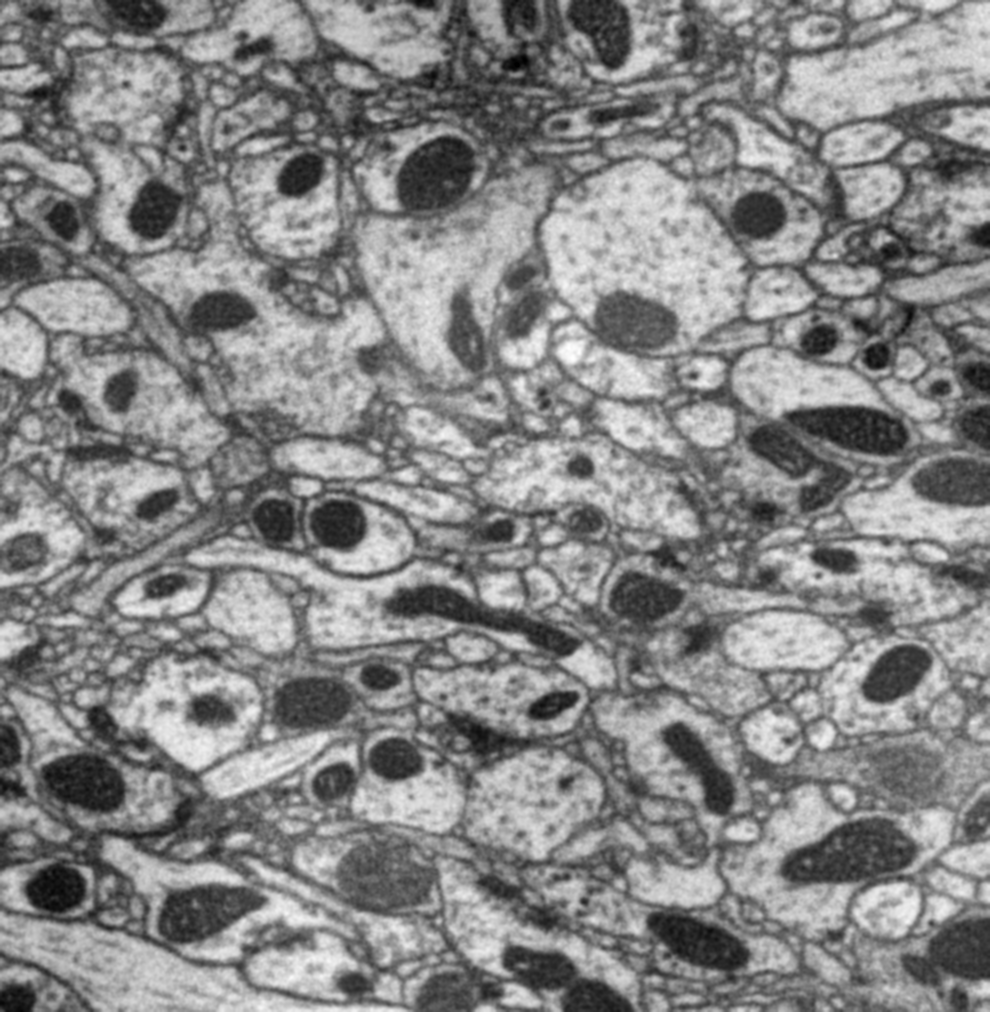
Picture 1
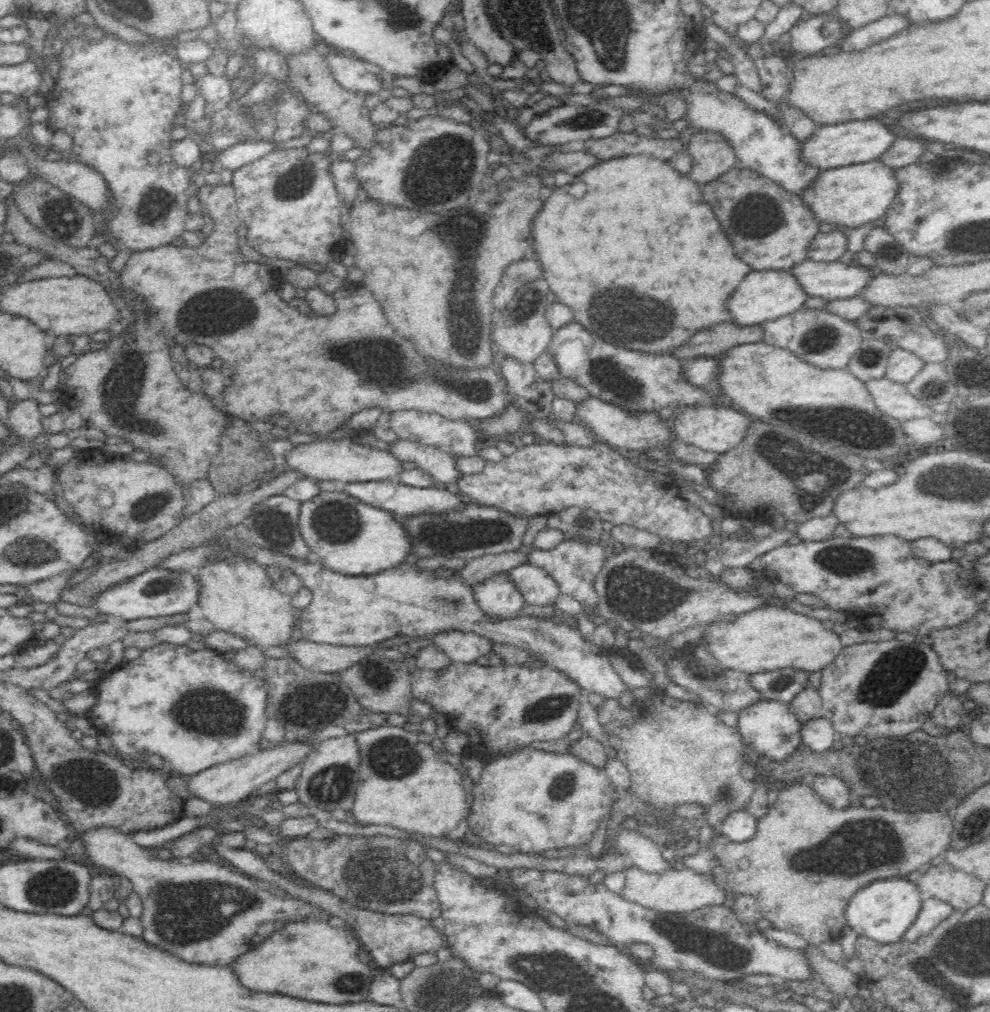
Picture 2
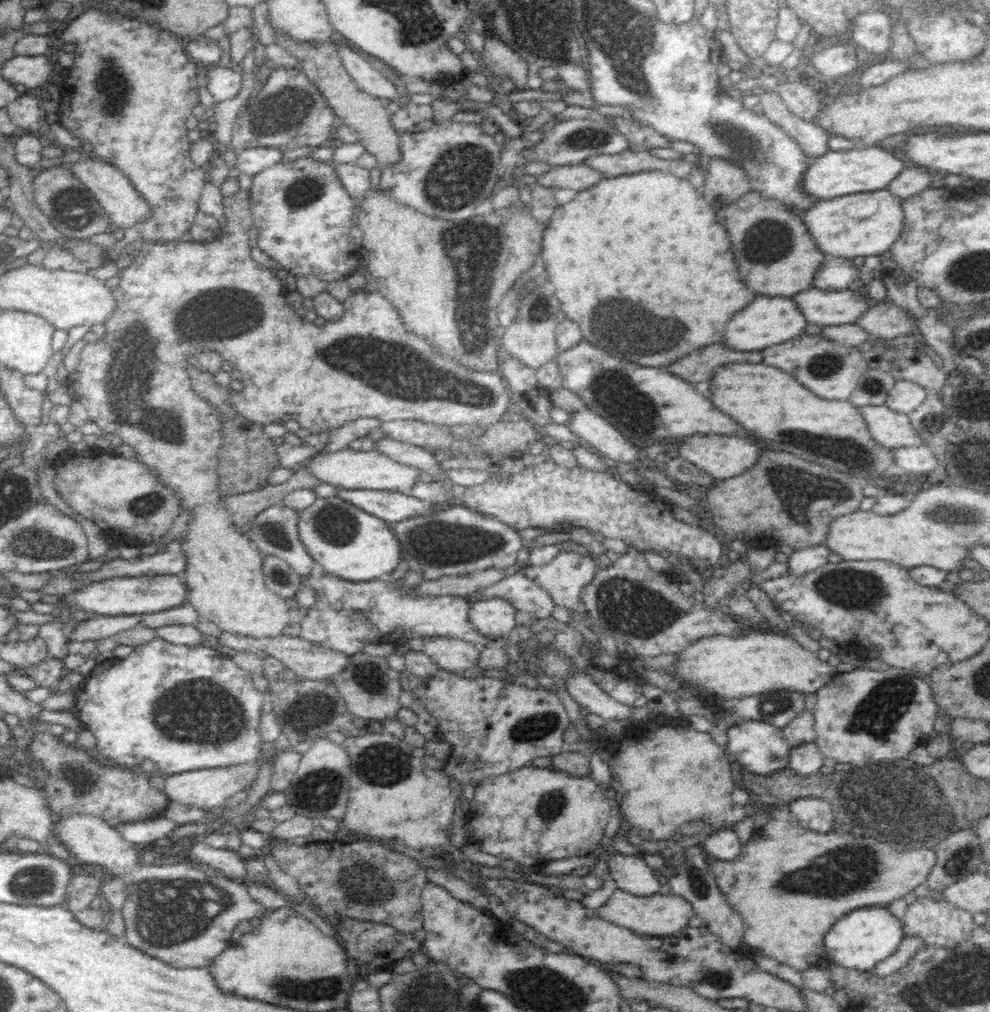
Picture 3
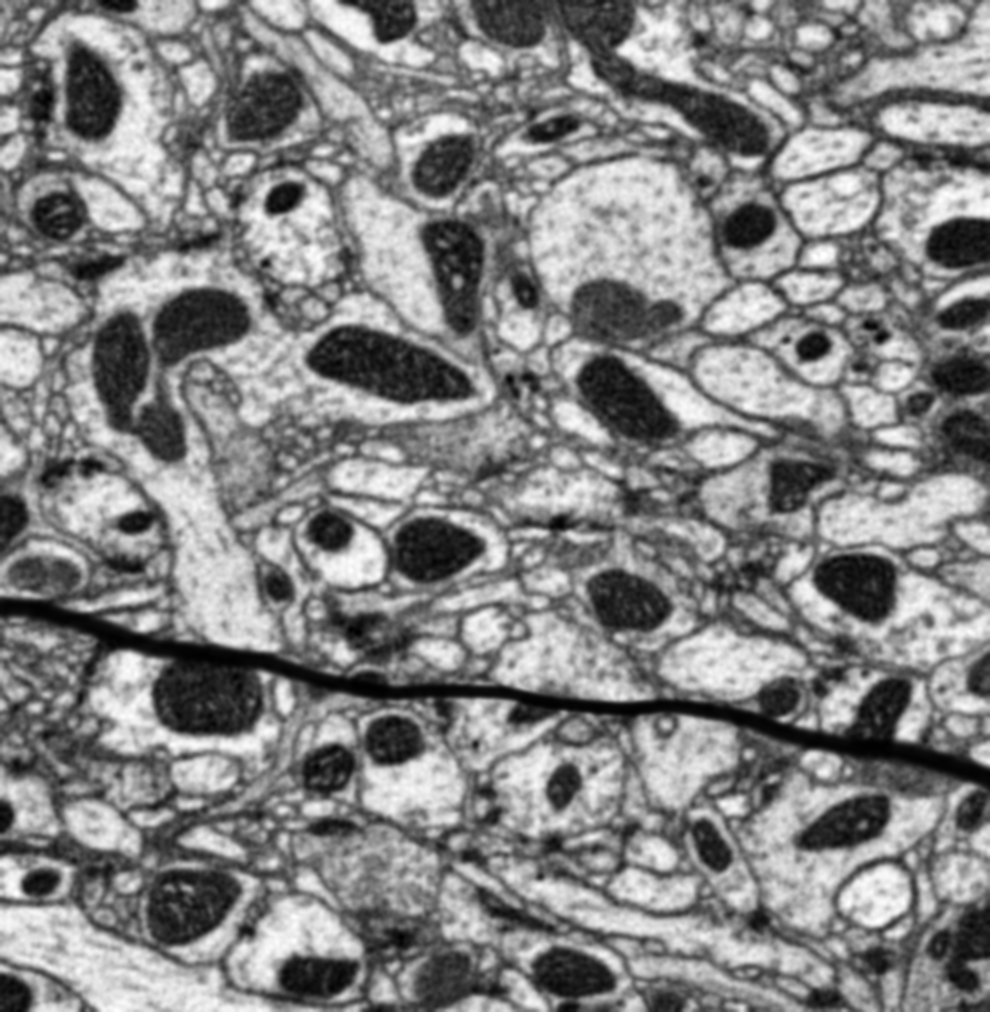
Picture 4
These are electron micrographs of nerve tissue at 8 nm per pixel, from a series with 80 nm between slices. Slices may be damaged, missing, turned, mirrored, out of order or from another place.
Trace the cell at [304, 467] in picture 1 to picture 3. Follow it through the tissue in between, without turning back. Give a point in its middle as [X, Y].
[347, 469]

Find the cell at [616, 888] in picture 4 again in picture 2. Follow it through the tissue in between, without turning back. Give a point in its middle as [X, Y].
[679, 891]

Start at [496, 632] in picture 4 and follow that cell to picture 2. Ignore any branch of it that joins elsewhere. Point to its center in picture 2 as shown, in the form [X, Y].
[498, 595]

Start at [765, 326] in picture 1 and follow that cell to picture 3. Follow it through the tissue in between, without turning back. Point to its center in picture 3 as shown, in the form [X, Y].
[697, 367]

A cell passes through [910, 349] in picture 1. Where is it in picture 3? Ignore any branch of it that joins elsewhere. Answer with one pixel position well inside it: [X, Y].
[905, 397]

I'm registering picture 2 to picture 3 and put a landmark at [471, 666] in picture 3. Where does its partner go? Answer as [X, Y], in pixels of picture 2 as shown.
[476, 655]

